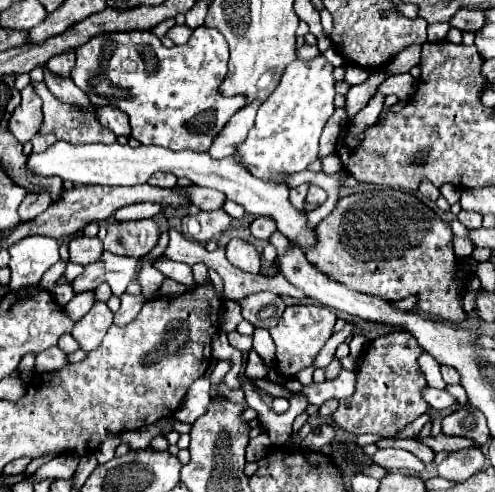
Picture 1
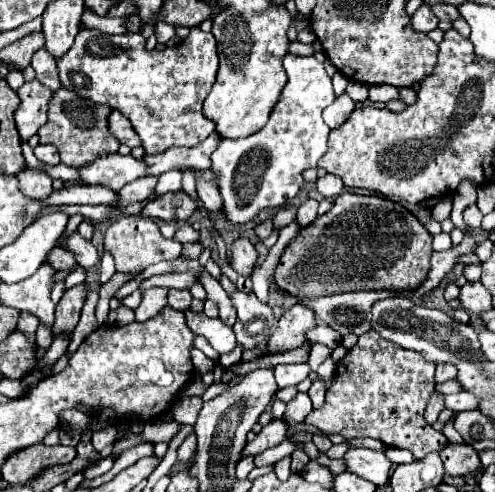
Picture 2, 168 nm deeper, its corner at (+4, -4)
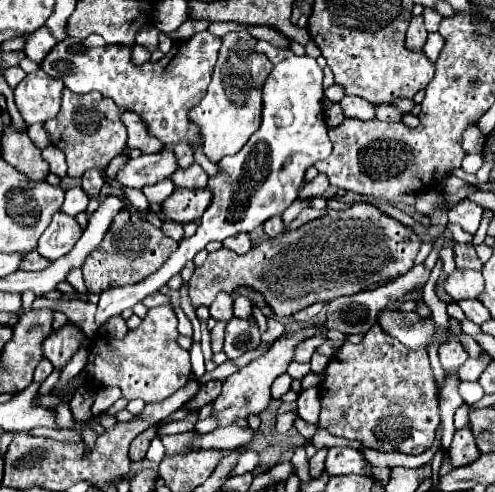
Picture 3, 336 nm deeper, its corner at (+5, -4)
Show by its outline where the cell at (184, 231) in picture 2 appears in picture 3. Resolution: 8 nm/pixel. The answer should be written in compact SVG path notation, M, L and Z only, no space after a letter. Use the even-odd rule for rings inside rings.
M165 220L163 226L161 226L161 230L163 230L163 234L167 234L169 238L173 238L173 240L177 240L177 242L183 238L183 226L177 224L177 222Z

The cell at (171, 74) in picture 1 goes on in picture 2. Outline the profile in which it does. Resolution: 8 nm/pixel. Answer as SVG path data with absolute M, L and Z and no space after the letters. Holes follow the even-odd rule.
M194 26L190 30L190 36L178 46L166 50L146 50L142 34L112 36L100 30L80 30L74 46L60 58L58 72L64 88L92 102L102 102L114 110L120 110L132 122L146 154L160 154L172 146L192 148L204 142L204 138L208 138L216 130L216 122L204 118L202 110L202 102L208 96L218 74L216 40L210 32L202 32L198 26Z

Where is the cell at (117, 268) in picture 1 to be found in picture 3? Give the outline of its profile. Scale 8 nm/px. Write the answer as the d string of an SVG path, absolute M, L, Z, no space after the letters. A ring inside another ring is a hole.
M59 210L53 214L49 228L39 238L37 252L43 258L53 262L55 258L61 258L63 254L67 254L75 246L79 234L81 234L81 226L77 224L77 220Z

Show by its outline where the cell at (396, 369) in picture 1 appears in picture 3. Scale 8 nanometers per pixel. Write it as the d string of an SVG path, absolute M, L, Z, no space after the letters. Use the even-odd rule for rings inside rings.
M375 324L359 344L345 342L335 356L331 356L325 378L319 384L321 396L321 416L319 426L335 436L361 442L365 448L379 452L401 452L401 454L421 454L431 448L435 438L435 428L439 426L439 404L437 404L437 384L429 364L427 350L407 350L399 340L387 336L379 324Z

